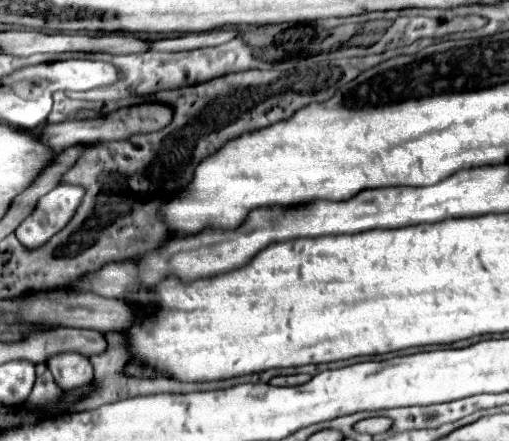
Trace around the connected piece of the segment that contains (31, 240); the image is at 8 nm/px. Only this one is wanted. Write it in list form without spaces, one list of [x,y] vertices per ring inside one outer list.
[[[59,183],[51,193],[37,201],[33,213],[17,227],[17,239],[27,247],[35,249],[59,233],[77,213],[83,201],[85,189],[81,185]]]

